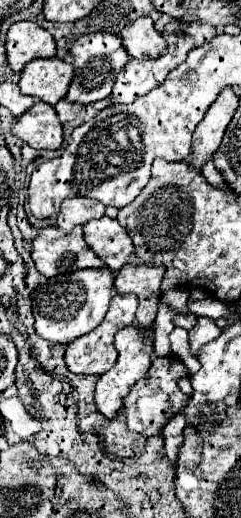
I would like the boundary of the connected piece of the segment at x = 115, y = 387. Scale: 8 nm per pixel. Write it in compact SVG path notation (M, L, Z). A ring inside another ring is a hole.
M127 326L127 328L117 332L115 348L119 352L119 358L117 358L115 366L109 372L105 372L95 386L95 406L109 420L117 416L117 410L123 406L123 398L129 394L129 388L139 378L147 376L147 370L149 370L149 364L151 364L151 354L153 354L153 334L147 332L147 336L139 336L139 328Z

